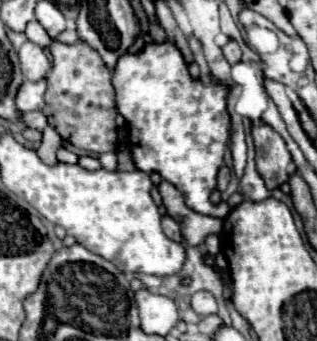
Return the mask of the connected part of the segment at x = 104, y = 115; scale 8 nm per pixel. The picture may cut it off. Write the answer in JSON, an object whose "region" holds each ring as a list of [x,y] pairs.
{"region":[[[53,41],[49,47],[53,55],[53,69],[47,75],[47,93],[45,93],[45,109],[49,123],[55,131],[75,145],[77,149],[85,149],[91,153],[107,153],[119,147],[115,117],[115,89],[111,83],[113,73],[107,71],[101,57],[89,49],[87,43],[63,45]]]}

